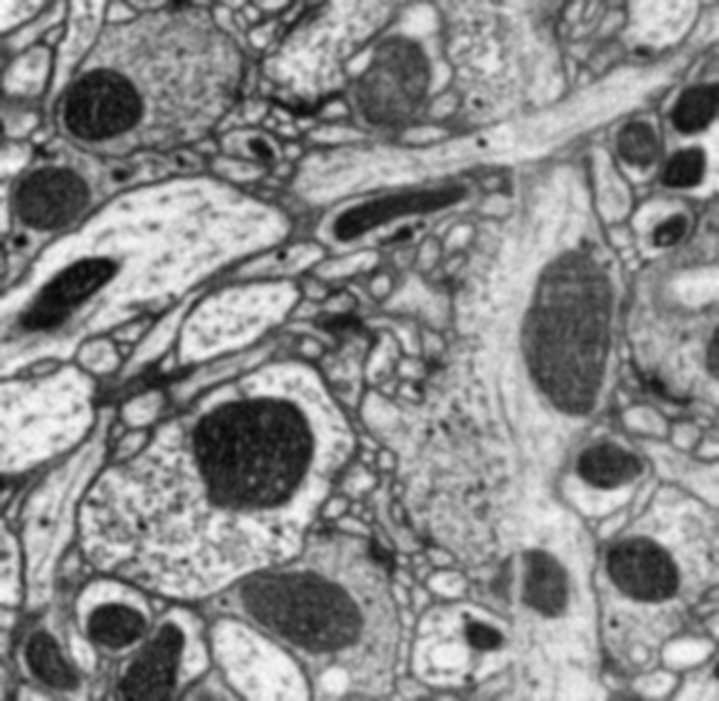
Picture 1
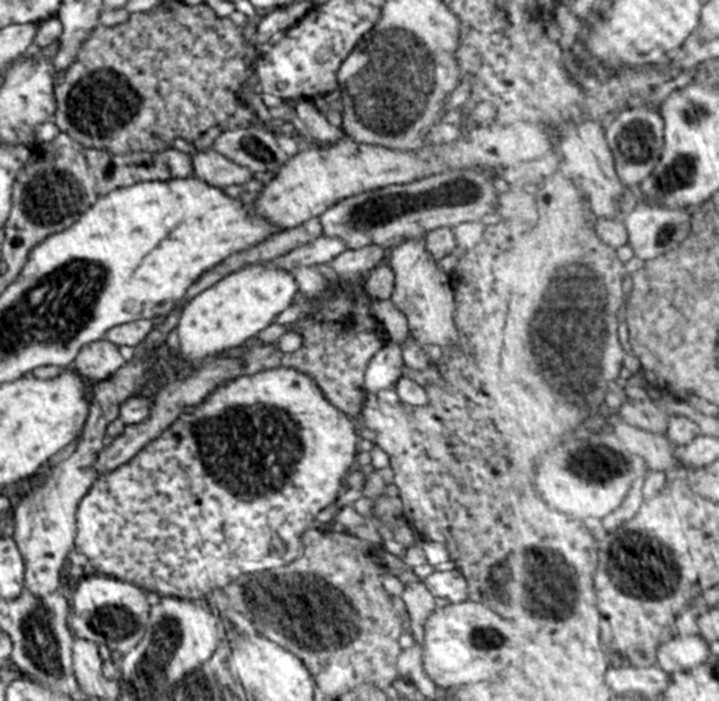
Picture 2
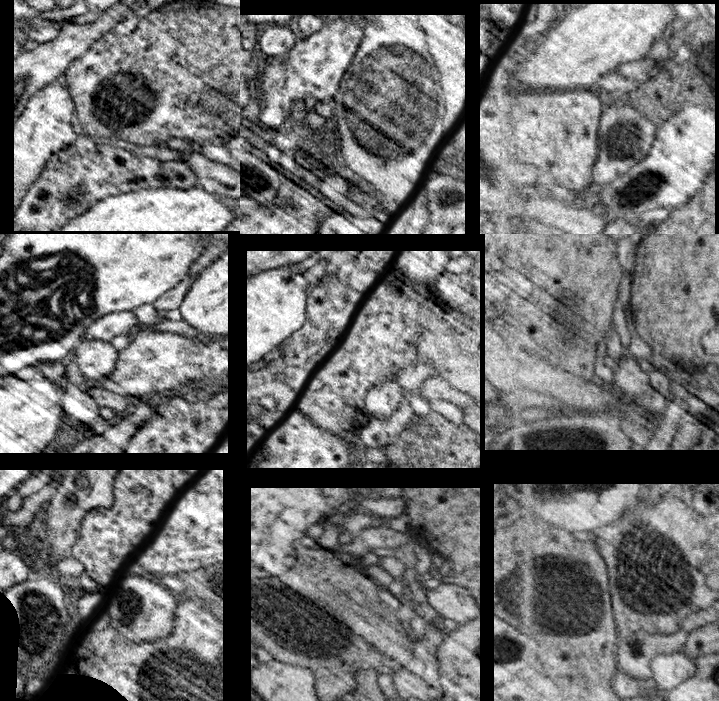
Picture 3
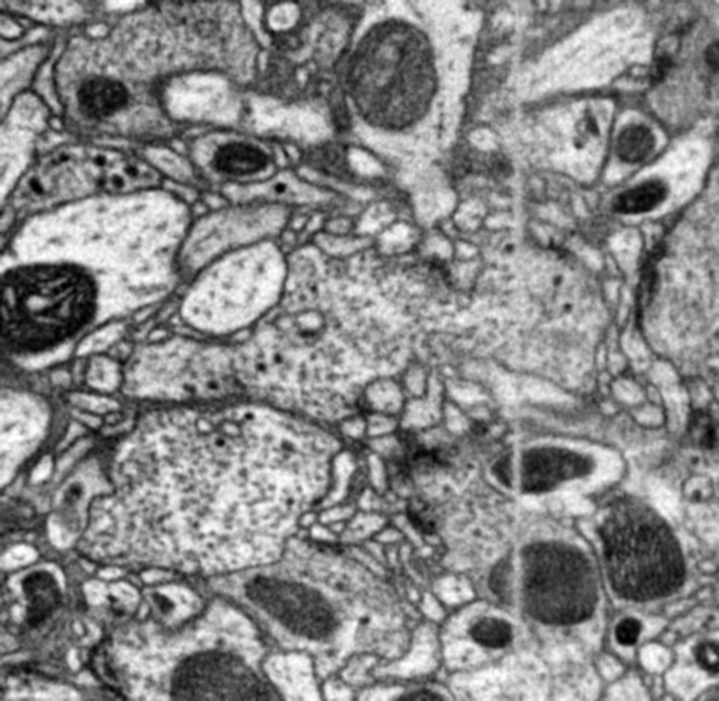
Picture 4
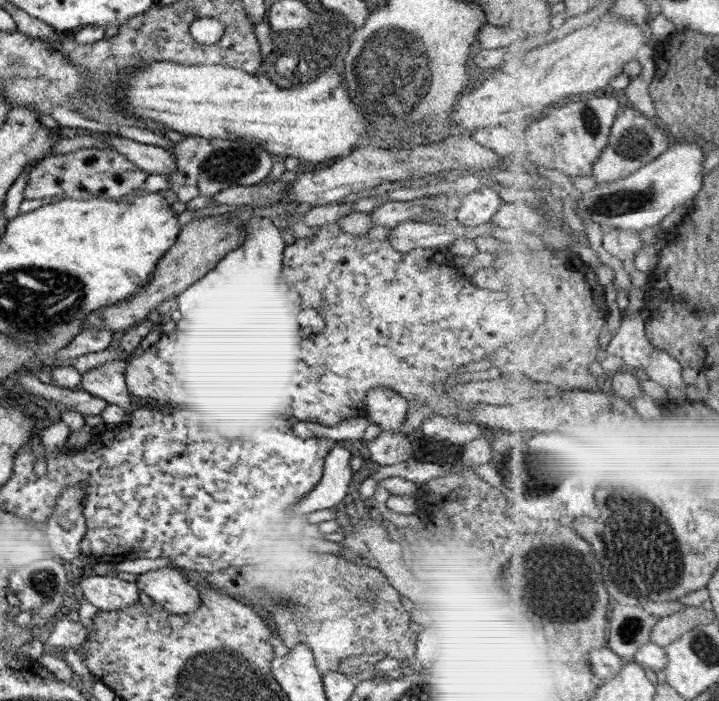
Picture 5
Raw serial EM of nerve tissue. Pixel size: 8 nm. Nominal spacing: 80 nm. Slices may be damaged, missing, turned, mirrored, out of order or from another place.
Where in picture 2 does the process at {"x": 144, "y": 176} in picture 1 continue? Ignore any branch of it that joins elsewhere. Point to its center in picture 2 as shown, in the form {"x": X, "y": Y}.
{"x": 62, "y": 179}

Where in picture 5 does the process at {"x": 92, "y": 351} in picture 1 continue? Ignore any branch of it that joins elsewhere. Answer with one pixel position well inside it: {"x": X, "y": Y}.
{"x": 107, "y": 382}

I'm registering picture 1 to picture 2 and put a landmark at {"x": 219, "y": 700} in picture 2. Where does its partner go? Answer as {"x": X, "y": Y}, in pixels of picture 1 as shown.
{"x": 219, "y": 700}

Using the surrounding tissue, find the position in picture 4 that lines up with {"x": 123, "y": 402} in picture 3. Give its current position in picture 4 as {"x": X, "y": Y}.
{"x": 125, "y": 410}

